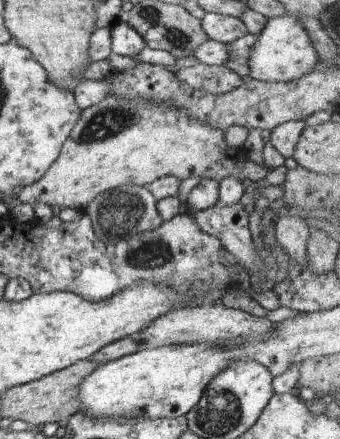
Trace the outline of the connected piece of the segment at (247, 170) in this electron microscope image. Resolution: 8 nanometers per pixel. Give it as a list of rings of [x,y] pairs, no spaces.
[[[107,96],[102,102],[82,110],[79,120],[69,134],[57,160],[49,166],[47,172],[37,182],[29,184],[16,192],[16,197],[22,203],[35,206],[37,202],[49,206],[76,208],[84,211],[99,194],[111,192],[119,186],[148,186],[157,178],[177,176],[185,180],[191,176],[213,178],[221,182],[227,176],[243,180],[260,181],[269,173],[268,167],[257,166],[246,156],[243,149],[231,148],[225,140],[225,130],[216,129],[207,122],[190,119],[190,116],[179,106],[170,107],[163,101],[144,99],[137,96],[133,99]]]

